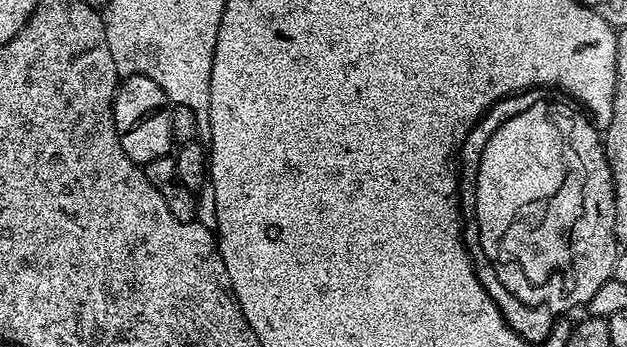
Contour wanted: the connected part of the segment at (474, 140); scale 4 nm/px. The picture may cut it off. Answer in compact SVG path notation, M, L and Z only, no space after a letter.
M536 81L532 85L520 85L520 89L508 89L508 93L500 93L496 101L488 101L484 109L476 116L476 121L468 125L468 133L464 133L464 138L460 140L456 161L460 163L460 211L464 215L464 257L468 264L474 269L476 281L484 285L484 273L480 273L480 257L488 257L484 253L484 235L481 233L480 213L479 213L479 185L481 165L484 165L485 154L488 146L492 145L496 133L508 125L508 121L516 121L516 117L524 117L528 109L536 109Z

